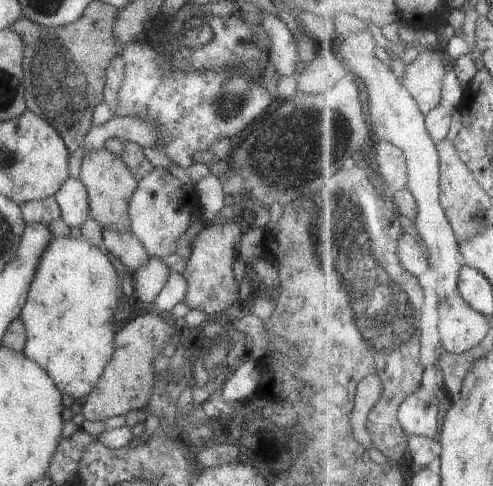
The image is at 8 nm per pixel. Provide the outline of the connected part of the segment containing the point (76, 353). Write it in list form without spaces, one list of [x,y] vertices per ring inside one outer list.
[[[53,237],[46,250],[42,250],[18,316],[26,336],[22,352],[54,382],[67,403],[81,403],[110,360],[117,327],[112,322],[112,310],[122,296],[108,256],[101,248],[88,244],[84,237]]]

